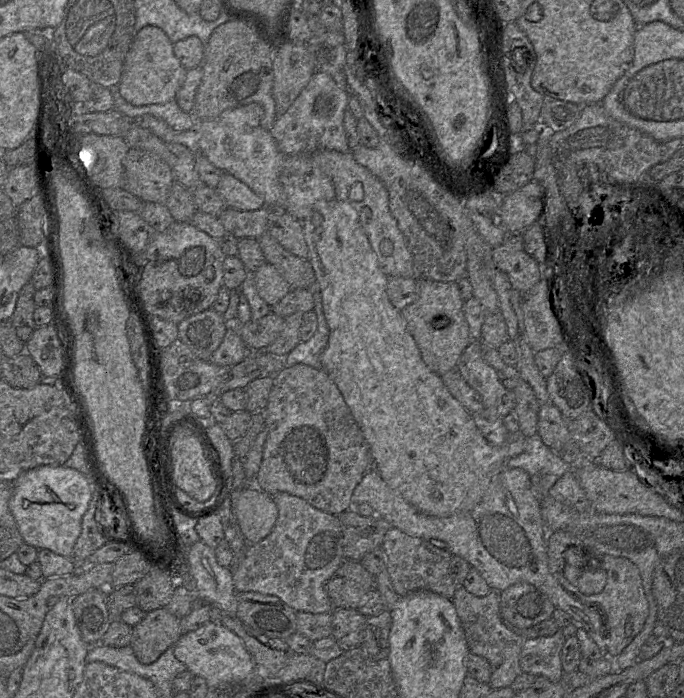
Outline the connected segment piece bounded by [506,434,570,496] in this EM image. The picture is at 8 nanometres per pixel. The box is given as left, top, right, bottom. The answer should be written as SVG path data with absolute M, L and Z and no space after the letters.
M538 434L526 438L525 451L510 458L506 467L521 468L528 473L532 490L538 496L547 496L556 481L570 470L570 464L546 446Z

